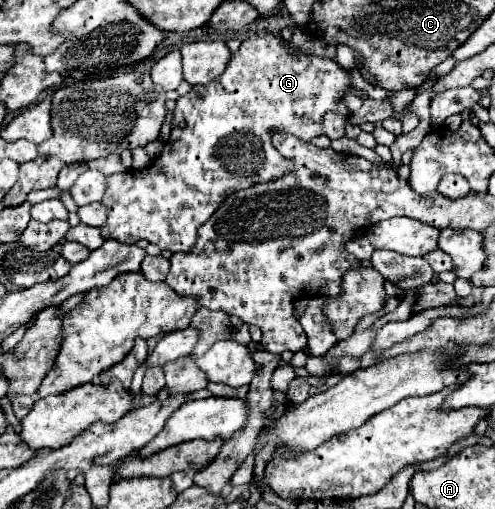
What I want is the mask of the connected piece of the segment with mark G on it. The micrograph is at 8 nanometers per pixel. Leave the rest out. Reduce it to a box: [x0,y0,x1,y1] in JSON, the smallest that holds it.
[100,34,348,252]

